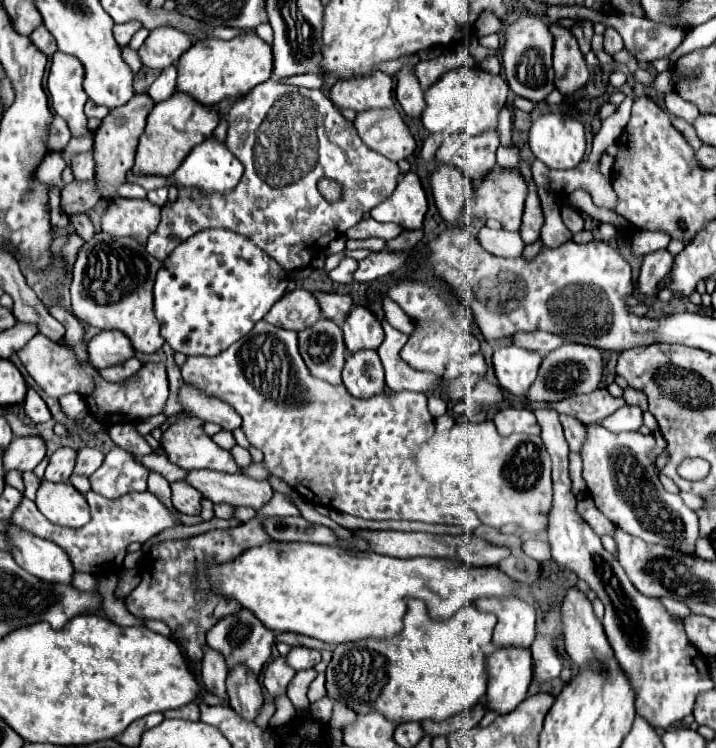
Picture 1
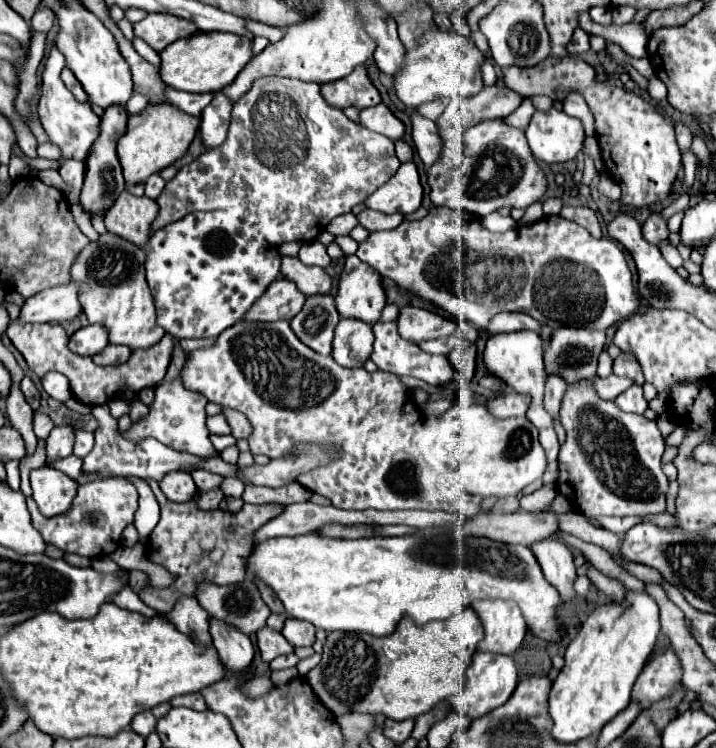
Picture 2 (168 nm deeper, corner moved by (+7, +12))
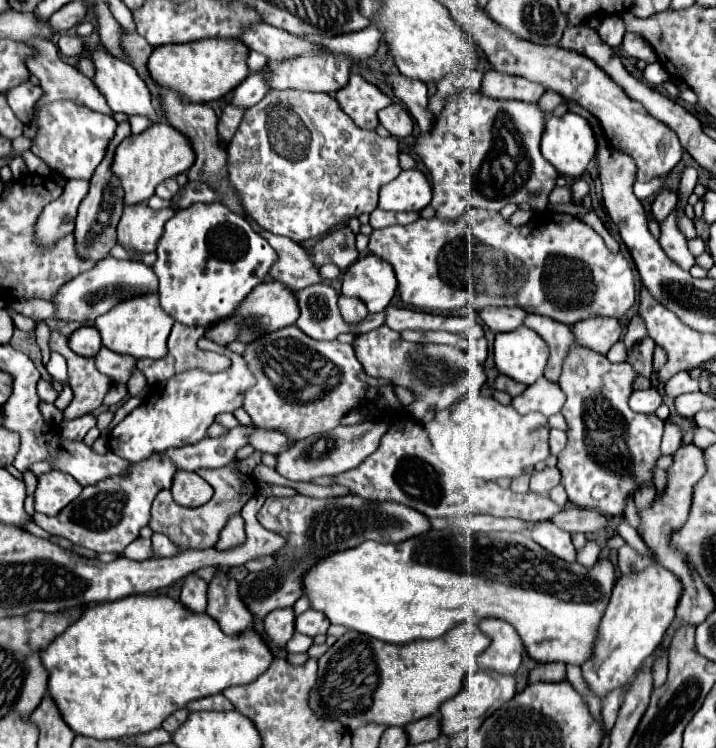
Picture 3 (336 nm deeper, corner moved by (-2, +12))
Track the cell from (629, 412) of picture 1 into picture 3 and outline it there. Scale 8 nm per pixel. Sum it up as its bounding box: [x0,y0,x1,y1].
[630,388,662,412]

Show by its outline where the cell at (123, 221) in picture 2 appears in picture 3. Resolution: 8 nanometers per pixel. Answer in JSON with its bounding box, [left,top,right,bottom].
[118,204,172,254]

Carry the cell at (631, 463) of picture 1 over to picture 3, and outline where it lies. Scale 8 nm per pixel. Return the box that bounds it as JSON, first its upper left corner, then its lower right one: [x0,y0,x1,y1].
[558,342,664,516]

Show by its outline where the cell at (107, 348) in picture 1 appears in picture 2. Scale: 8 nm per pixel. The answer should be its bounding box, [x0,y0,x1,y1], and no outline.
[71,324,109,356]

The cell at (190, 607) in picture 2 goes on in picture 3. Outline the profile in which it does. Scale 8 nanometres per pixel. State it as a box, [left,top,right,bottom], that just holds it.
[180,574,208,612]

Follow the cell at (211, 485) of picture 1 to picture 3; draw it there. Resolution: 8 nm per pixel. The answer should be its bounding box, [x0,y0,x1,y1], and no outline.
[276,420,388,482]

